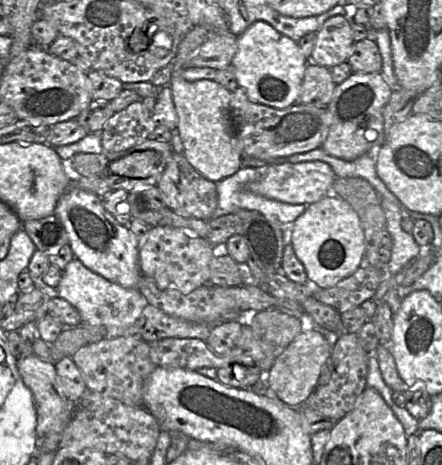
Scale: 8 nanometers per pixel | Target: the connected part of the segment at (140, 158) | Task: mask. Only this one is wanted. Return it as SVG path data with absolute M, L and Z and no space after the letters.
M153 151L135 152L112 161L108 170L111 174L128 178L147 178L157 174L160 155Z

